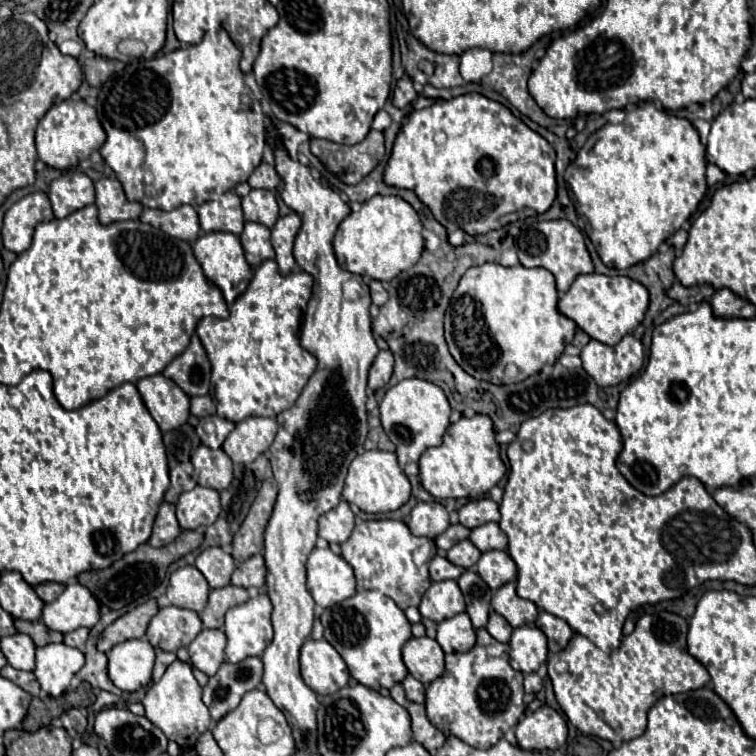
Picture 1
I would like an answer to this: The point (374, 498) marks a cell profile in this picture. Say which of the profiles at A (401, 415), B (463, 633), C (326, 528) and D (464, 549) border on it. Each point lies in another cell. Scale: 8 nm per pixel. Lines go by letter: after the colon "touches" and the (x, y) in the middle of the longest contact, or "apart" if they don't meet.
A: touches (397, 460)
B: apart
C: touches (348, 502)
D: apart

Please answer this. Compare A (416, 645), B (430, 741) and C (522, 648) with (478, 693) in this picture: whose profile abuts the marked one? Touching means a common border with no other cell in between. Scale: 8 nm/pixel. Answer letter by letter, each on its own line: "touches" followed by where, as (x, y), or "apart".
A: touches (440, 675)
B: touches (432, 723)
C: touches (509, 661)

